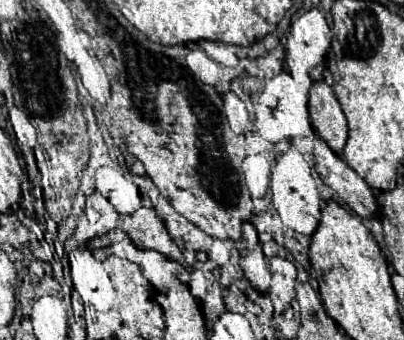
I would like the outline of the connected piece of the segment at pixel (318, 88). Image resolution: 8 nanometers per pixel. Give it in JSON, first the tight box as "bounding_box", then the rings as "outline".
{"bounding_box":[308,81,348,153],"outline":[[[324,81],[312,83],[310,97],[308,97],[308,113],[316,135],[334,153],[340,153],[346,141],[348,129],[346,129],[346,121],[340,111],[340,105],[334,99],[332,89]]]}

